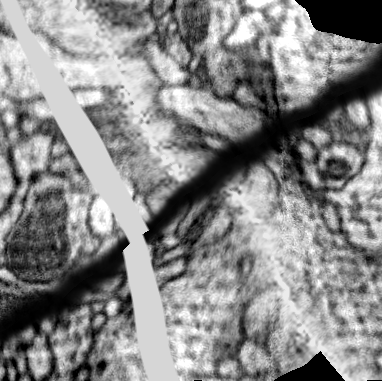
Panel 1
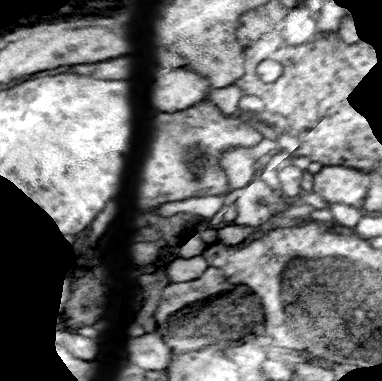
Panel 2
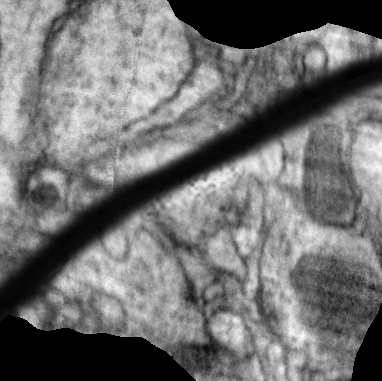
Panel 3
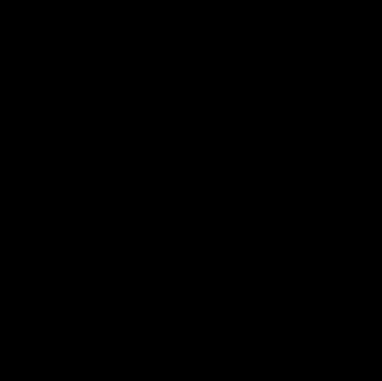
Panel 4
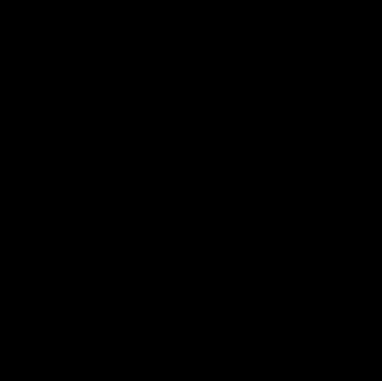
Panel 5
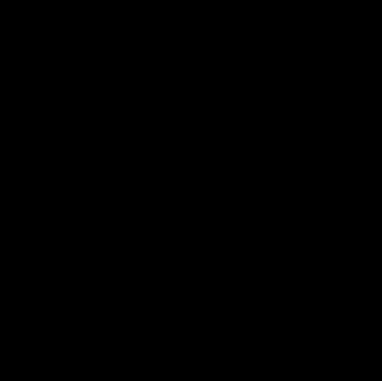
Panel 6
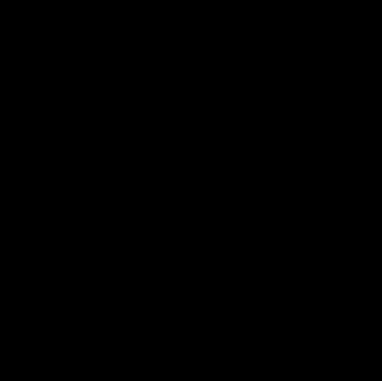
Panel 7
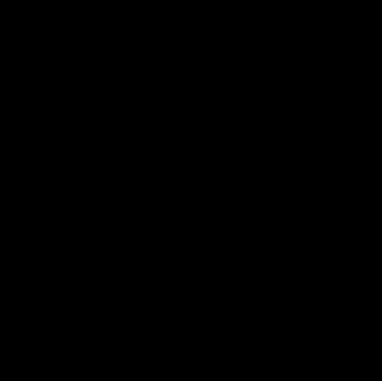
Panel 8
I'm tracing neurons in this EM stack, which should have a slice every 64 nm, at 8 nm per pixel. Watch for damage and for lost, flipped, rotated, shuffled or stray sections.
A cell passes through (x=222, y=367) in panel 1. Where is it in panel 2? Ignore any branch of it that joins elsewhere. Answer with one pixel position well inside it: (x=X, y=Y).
(x=350, y=34)

